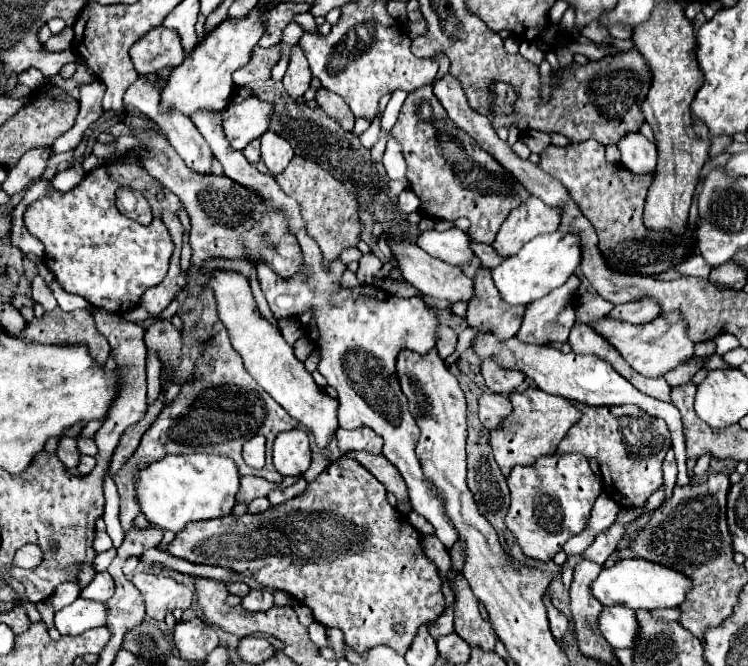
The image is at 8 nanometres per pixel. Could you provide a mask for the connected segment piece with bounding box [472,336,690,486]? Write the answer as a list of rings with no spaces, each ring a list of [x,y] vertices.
[[[482,336],[482,338],[474,338],[472,340],[472,348],[480,358],[488,358],[494,356],[498,358],[498,362],[504,368],[516,368],[520,372],[524,372],[528,378],[532,378],[536,382],[536,386],[548,394],[558,394],[570,400],[578,400],[584,402],[588,406],[622,406],[622,404],[634,404],[638,408],[642,408],[644,412],[648,412],[650,416],[662,418],[668,424],[670,436],[672,436],[672,450],[676,454],[676,462],[678,462],[678,486],[686,486],[690,482],[690,476],[686,474],[686,436],[682,430],[682,416],[676,410],[674,404],[668,402],[658,402],[654,398],[646,398],[646,394],[638,392],[626,378],[622,378],[612,366],[610,362],[598,358],[598,356],[580,356],[580,354],[564,354],[552,346],[534,346],[534,344],[522,344],[518,338],[510,338],[506,342],[498,342],[490,336]]]

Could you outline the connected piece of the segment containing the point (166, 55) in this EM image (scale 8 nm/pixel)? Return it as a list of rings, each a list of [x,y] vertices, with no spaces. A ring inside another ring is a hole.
[[[156,26],[130,48],[138,74],[156,74],[162,66],[178,66],[184,60],[182,42],[176,30]]]

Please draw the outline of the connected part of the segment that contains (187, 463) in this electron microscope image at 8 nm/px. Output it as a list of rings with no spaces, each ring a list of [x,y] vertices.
[[[182,454],[166,456],[138,474],[136,490],[142,514],[150,524],[156,524],[174,534],[184,530],[190,522],[230,516],[238,494],[238,466],[228,456],[216,454]]]

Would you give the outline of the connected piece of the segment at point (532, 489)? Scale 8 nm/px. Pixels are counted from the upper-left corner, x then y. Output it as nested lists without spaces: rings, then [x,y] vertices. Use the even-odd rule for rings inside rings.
[[[568,454],[568,456],[546,456],[540,458],[534,466],[516,466],[516,470],[510,472],[508,478],[508,486],[510,486],[510,510],[506,516],[506,524],[510,528],[510,532],[516,536],[520,548],[524,550],[526,556],[538,558],[538,560],[552,560],[556,556],[556,552],[566,544],[568,538],[580,534],[590,518],[592,506],[596,502],[596,498],[602,494],[602,480],[600,476],[596,476],[588,464],[588,458],[584,458],[582,454]]]

